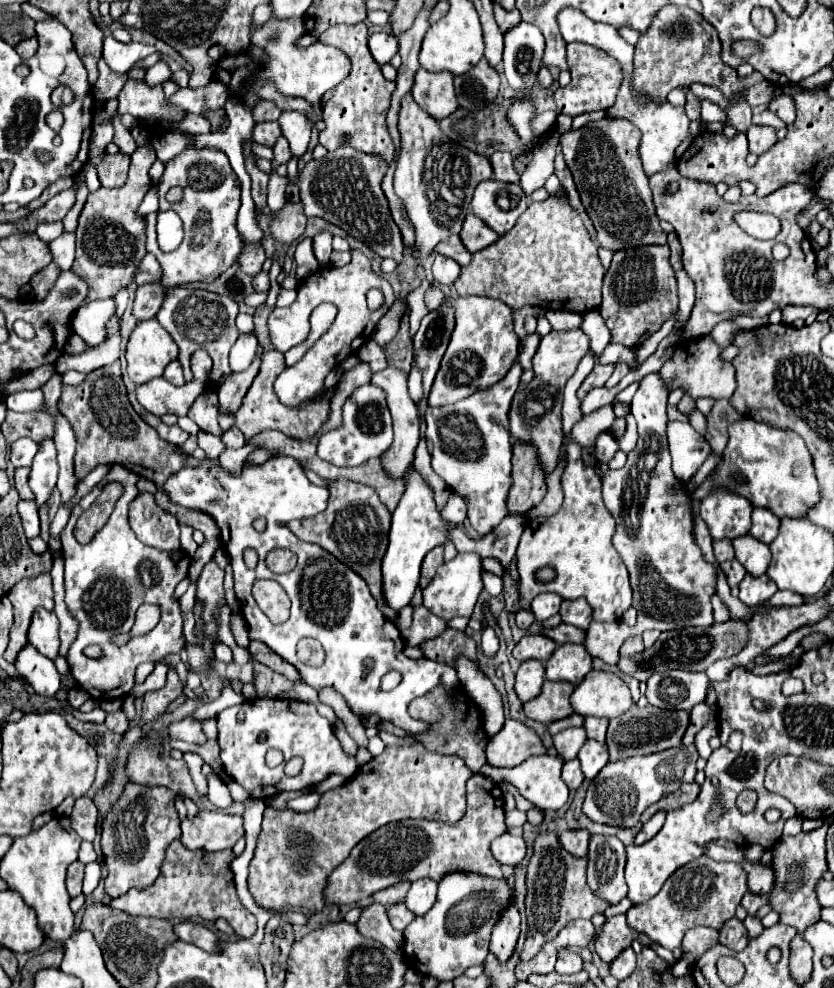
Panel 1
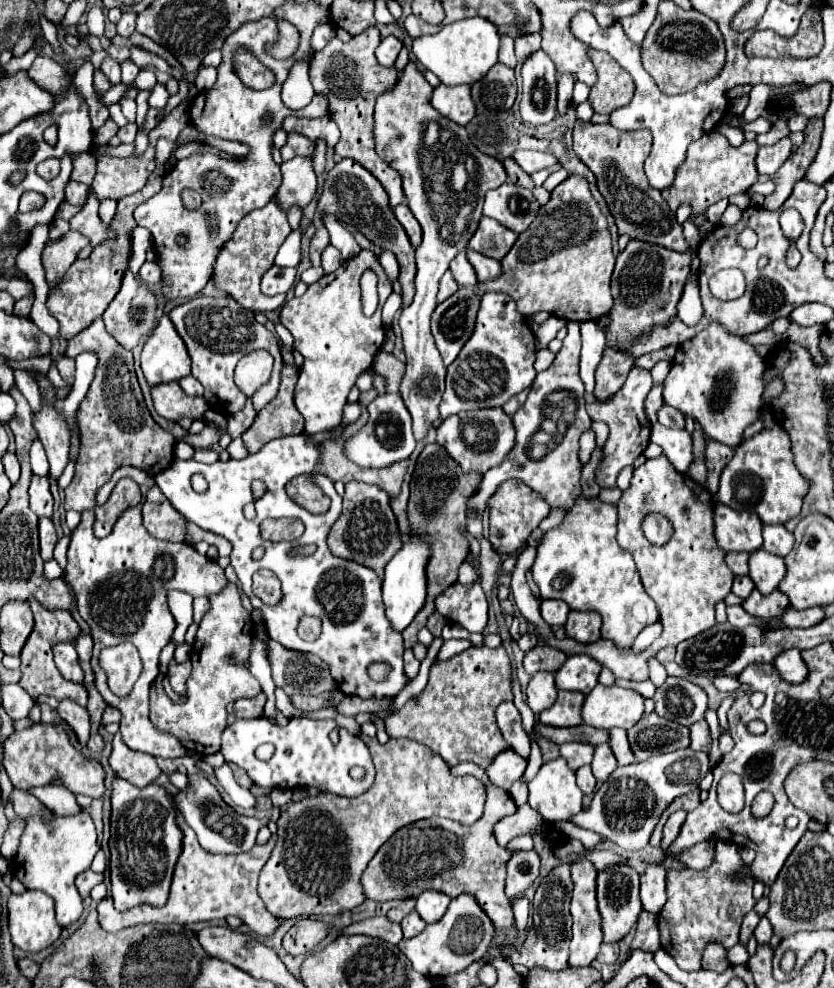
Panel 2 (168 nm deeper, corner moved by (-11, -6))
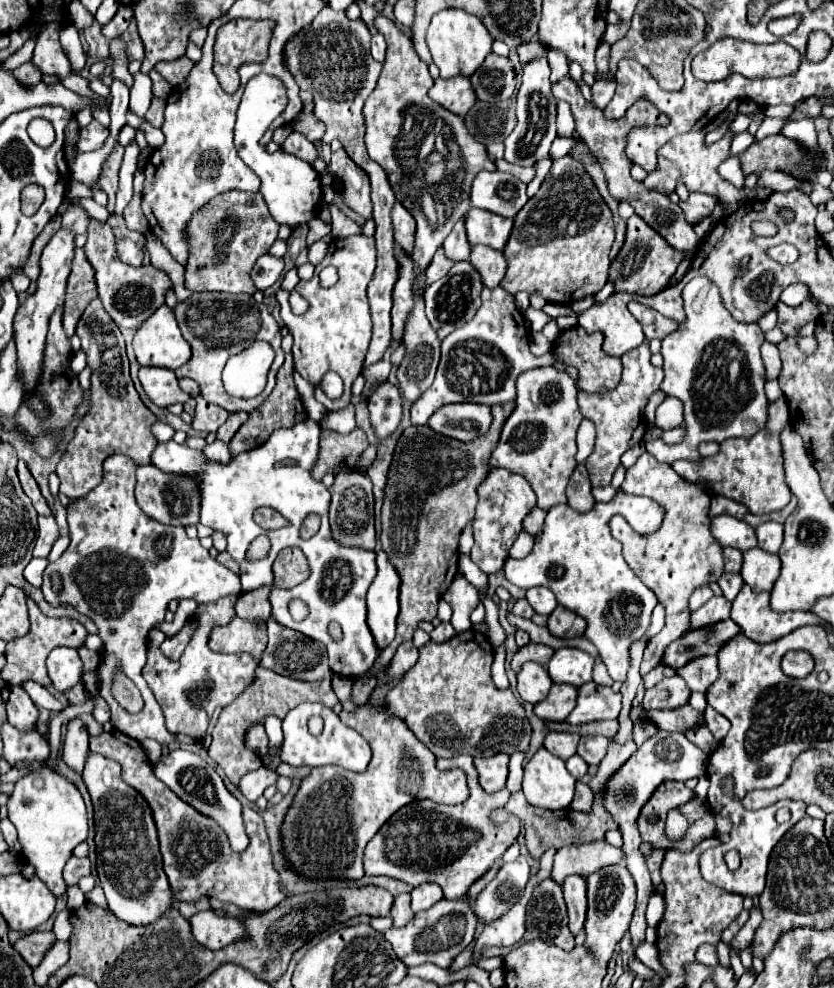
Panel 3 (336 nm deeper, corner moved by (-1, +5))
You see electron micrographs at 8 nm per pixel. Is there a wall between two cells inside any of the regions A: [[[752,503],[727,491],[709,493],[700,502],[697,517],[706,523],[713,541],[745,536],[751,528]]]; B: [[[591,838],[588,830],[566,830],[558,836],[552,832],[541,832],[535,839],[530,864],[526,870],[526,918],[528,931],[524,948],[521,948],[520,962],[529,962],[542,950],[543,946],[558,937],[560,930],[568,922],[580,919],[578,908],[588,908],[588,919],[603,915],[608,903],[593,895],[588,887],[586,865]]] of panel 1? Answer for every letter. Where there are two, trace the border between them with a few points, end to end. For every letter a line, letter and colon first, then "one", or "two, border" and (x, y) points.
A: one
B: two, border (558, 836), (557, 839), (560, 845), (575, 858), (586, 857)

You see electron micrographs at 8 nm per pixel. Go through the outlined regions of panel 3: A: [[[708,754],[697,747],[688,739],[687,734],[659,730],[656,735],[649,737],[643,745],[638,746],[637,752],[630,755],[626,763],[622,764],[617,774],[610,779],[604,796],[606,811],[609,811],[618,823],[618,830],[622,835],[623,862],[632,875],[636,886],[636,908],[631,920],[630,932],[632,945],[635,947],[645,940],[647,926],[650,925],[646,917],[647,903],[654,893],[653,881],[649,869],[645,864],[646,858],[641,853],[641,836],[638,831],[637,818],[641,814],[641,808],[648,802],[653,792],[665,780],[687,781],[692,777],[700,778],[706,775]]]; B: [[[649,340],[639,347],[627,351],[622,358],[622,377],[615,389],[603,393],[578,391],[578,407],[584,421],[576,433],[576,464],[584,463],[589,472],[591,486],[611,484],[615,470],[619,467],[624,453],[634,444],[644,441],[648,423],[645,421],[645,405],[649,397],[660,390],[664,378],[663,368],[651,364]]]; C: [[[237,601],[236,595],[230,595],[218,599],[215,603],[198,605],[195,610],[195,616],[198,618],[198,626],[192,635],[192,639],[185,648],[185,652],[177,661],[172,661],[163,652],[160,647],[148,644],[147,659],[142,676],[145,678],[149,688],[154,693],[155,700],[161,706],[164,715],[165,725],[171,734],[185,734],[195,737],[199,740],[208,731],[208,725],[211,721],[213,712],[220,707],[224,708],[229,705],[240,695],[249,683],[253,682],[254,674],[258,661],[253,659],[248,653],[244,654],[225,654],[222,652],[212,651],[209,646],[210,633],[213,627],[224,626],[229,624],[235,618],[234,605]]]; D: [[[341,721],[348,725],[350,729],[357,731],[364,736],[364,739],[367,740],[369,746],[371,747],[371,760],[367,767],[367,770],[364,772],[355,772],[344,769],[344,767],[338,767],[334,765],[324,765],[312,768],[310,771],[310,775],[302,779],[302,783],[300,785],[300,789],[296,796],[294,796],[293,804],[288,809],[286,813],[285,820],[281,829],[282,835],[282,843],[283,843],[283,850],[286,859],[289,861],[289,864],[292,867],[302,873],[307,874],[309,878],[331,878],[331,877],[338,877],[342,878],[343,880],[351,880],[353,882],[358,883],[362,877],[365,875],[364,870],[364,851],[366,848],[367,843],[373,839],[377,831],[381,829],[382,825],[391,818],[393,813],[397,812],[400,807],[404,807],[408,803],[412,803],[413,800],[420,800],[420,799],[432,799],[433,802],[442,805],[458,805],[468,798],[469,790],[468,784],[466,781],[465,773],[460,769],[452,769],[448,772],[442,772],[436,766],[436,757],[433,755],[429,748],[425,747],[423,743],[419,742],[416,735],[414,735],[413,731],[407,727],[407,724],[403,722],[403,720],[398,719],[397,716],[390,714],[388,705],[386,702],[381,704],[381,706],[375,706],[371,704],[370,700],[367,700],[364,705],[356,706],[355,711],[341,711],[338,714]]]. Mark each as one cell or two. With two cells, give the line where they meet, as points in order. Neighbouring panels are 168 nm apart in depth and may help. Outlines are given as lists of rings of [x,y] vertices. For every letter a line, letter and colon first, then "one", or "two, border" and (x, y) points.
A: one
B: two, border (584, 419), (587, 418), (593, 424), (595, 432), (592, 450), (584, 462)
C: one
D: one

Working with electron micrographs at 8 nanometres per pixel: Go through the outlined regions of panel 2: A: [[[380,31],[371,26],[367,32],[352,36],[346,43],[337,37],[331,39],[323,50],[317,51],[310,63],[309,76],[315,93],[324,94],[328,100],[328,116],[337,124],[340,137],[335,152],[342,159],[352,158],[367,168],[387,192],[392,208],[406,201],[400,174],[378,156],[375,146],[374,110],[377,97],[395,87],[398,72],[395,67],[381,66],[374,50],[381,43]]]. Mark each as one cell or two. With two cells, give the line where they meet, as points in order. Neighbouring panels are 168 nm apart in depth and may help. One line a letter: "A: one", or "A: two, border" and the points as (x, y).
A: one

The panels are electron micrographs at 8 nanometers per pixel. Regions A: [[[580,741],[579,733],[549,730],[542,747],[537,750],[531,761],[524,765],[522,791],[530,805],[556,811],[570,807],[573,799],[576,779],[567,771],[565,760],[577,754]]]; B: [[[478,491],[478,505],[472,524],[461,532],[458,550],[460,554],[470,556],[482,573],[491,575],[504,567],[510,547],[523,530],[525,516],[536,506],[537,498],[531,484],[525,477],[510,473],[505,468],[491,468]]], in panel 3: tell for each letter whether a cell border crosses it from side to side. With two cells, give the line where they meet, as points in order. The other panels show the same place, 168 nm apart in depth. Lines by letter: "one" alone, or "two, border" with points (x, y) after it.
A: two, border (542, 746), (553, 754), (564, 760)
B: two, border (472, 524), (473, 544), (469, 551), (470, 555)

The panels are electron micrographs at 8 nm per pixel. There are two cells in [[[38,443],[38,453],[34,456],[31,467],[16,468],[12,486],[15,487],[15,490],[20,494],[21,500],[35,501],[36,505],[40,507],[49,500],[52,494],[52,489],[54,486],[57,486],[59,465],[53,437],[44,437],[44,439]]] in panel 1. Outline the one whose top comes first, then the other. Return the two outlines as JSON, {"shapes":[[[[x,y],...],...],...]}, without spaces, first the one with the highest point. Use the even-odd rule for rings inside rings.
{"shapes":[[[[44,437],[38,443],[38,453],[31,464],[29,486],[35,494],[36,505],[40,507],[49,500],[52,489],[57,486],[59,465],[53,437]]],[[[31,467],[16,468],[13,484],[15,490],[20,494],[21,500],[35,501],[35,494],[29,486],[29,475]]]]}

